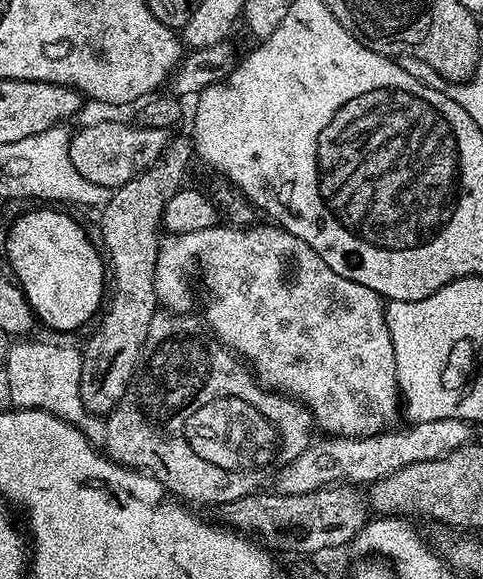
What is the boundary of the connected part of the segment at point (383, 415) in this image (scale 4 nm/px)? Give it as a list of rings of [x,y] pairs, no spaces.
[[[220,224],[213,228],[205,228],[201,232],[185,232],[184,234],[167,234],[162,239],[157,256],[157,272],[155,273],[155,291],[160,303],[171,312],[187,312],[192,308],[191,302],[199,298],[203,306],[207,306],[201,313],[202,321],[206,329],[214,337],[218,338],[224,346],[235,351],[248,367],[253,371],[260,386],[286,394],[288,398],[294,398],[296,402],[302,402],[311,412],[316,427],[319,426],[327,436],[340,438],[366,438],[369,434],[382,434],[384,430],[394,427],[395,422],[401,418],[401,395],[399,381],[393,356],[393,340],[389,336],[387,327],[387,311],[384,299],[379,297],[373,288],[365,288],[365,284],[353,284],[353,280],[345,280],[345,276],[337,276],[305,240],[297,240],[287,230],[278,224],[266,224],[259,230],[259,236],[253,236],[252,227],[243,227],[239,224]]]

